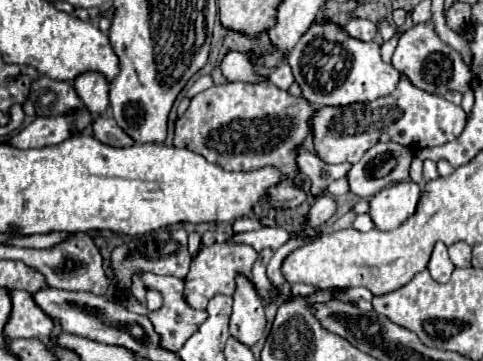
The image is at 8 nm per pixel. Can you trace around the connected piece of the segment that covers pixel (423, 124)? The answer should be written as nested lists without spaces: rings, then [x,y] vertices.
[[[406,76],[400,78],[396,90],[376,102],[352,106],[322,106],[312,116],[314,148],[326,164],[356,164],[362,154],[380,140],[398,142],[402,146],[420,150],[426,146],[440,146],[456,140],[466,126],[466,112],[442,96],[418,90]]]

